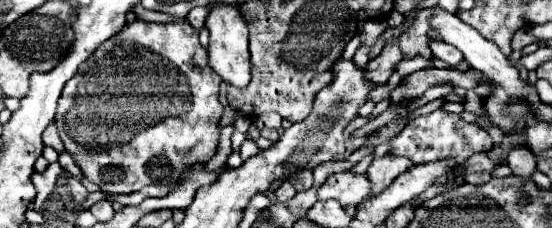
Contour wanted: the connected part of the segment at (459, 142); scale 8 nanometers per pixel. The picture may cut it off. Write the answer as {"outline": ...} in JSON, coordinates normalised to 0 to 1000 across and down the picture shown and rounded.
{"outline":[[[790,482],[775,509],[757,509],[746,535],[739,535],[728,561],[728,579],[710,614],[707,667],[714,667],[714,684],[743,693],[746,719],[772,719],[772,711],[786,711],[786,702],[822,693],[819,728],[826,728],[826,719],[837,719],[841,702],[848,702],[855,675],[884,658],[891,632],[895,623],[880,570],[866,561],[862,544],[848,544],[812,491]]]}

